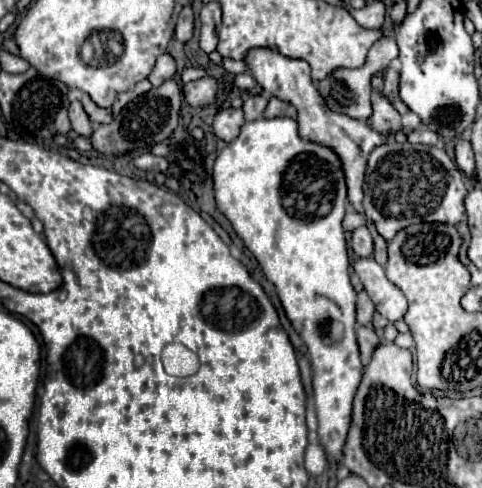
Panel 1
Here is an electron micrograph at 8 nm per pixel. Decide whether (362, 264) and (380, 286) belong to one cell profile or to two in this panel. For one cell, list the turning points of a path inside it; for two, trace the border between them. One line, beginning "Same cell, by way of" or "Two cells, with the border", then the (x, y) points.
Same cell, by way of (369, 275)

